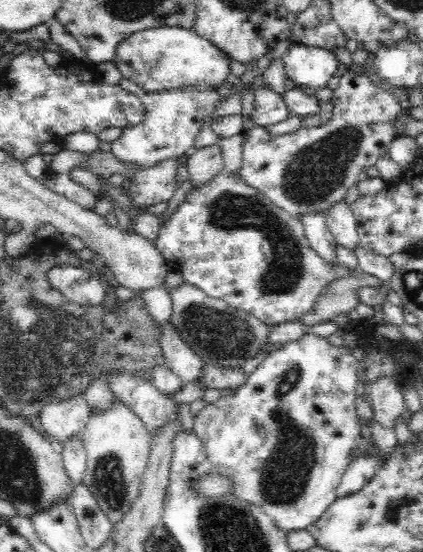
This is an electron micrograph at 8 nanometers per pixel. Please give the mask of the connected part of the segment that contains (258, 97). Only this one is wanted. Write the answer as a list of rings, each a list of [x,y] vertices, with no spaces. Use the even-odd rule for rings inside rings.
[[[265,86],[253,92],[253,104],[255,108],[251,110],[251,120],[255,126],[269,128],[273,124],[279,124],[291,116],[285,100],[281,94],[267,90]]]

